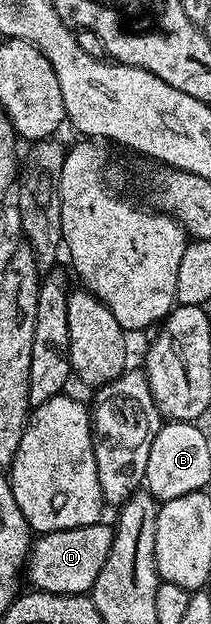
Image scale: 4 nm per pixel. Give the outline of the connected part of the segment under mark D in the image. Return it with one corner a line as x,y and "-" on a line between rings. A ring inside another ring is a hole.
108,523
92,524
68,528
58,532
47,532
38,535
29,549
27,561
27,580
39,592
50,592
60,596
80,596
92,589
99,578
99,570
103,570
103,562
107,562
107,554
111,550
114,529

